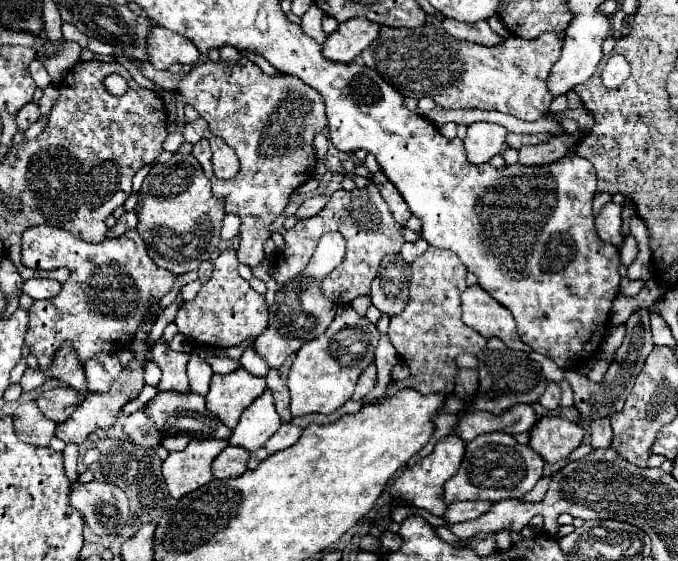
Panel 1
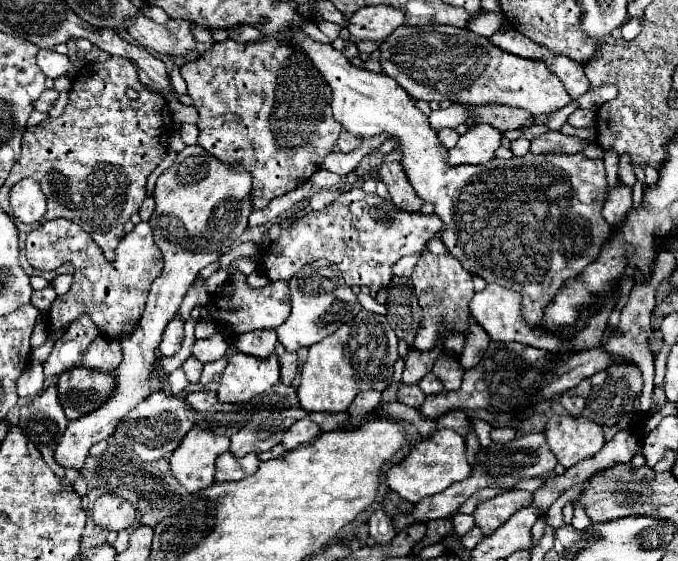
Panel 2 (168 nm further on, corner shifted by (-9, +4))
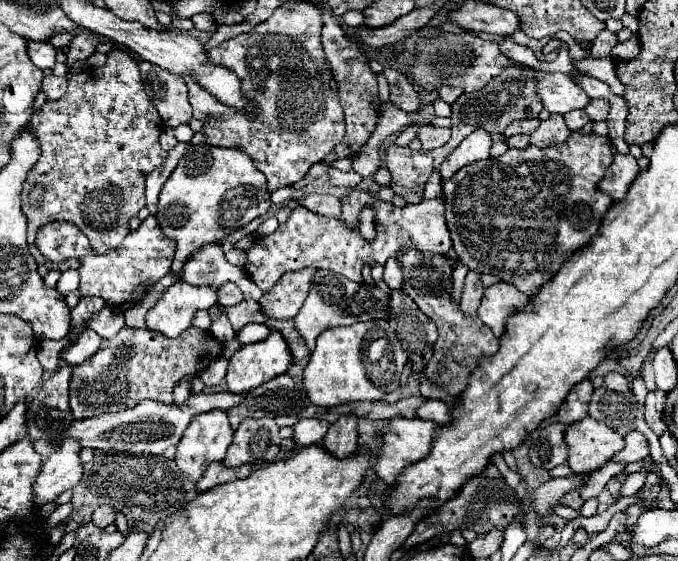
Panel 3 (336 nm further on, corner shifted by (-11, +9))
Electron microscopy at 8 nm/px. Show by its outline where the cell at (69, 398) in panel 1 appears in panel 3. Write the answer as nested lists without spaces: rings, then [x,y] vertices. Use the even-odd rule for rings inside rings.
[[[123,328],[115,338],[103,340],[97,354],[93,354],[87,362],[73,366],[71,386],[69,386],[69,402],[75,412],[83,412],[83,408],[91,408],[93,404],[107,412],[119,412],[129,406],[139,404],[145,398],[161,400],[165,404],[173,402],[173,386],[185,376],[199,374],[205,366],[209,366],[215,358],[219,358],[221,346],[207,332],[199,328],[189,328],[179,338],[169,340],[161,334],[155,334],[147,328]]]

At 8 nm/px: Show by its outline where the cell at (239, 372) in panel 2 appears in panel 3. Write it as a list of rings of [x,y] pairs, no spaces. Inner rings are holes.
[[[271,330],[269,338],[257,344],[241,346],[229,360],[225,376],[227,390],[231,394],[243,394],[251,388],[265,384],[267,380],[287,372],[293,358],[283,336]]]

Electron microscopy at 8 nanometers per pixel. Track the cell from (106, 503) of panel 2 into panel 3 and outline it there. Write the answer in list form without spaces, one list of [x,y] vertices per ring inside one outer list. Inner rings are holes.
[[[97,506],[93,510],[93,516],[91,516],[93,524],[99,526],[99,528],[105,528],[105,526],[113,524],[115,518],[117,518],[117,510],[113,506]]]

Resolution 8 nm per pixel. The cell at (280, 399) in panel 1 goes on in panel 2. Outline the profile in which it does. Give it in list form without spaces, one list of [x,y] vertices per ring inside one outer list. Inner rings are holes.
[[[277,341],[277,355],[279,355],[279,363],[281,363],[281,383],[291,385],[295,373],[297,373],[297,353],[287,351],[281,341]]]

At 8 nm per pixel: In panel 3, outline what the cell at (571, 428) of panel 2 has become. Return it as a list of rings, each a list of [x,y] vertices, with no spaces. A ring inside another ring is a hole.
[[[591,416],[569,424],[565,430],[565,442],[569,448],[567,462],[577,474],[601,468],[625,446],[621,434]]]

